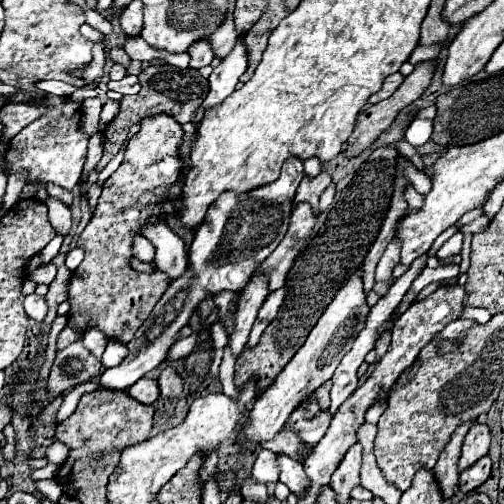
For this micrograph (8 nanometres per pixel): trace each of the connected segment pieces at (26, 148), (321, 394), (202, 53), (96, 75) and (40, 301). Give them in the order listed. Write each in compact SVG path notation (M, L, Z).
M46 93L46 97L36 105L48 107L48 113L34 119L30 127L24 127L22 133L18 133L10 141L10 149L6 151L4 159L4 169L6 173L26 171L28 183L54 183L62 189L72 191L80 183L90 139L90 135L82 131L82 109L70 97L64 99L52 93Z
M328 381L328 383L324 383L318 391L312 393L312 397L318 399L318 403L320 403L322 409L328 409L328 407L330 407L330 387L332 387L332 383Z
M204 39L202 43L190 45L188 53L190 53L190 65L194 69L200 69L204 65L210 65L212 59L214 59L214 51L212 51L212 45L210 45L210 39Z
M98 49L96 57L82 71L82 81L84 81L82 87L88 87L88 85L94 85L94 83L102 81L102 77L104 77L104 63L106 63L104 53L102 53L102 49Z
M32 293L32 295L28 295L28 297L26 297L26 301L24 301L24 309L26 309L26 313L28 313L28 317L30 317L30 319L34 319L34 321L38 321L38 323L42 323L42 321L44 321L44 317L46 317L48 305L46 305L46 299L44 299L44 297L40 297L40 295Z

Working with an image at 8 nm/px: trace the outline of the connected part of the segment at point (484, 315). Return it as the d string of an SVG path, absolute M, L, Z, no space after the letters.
M466 307L461 315L462 319L472 319L479 323L485 323L490 320L492 315L487 309Z

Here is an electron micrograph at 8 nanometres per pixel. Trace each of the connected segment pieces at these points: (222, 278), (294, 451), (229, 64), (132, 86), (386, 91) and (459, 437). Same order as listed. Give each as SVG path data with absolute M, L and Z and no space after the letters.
M288 159L282 167L282 175L270 187L258 187L250 195L222 193L216 203L210 205L206 221L196 231L190 245L190 265L184 275L174 279L168 291L154 307L150 319L138 329L136 339L128 343L130 355L112 369L100 375L100 387L126 391L148 371L156 369L176 343L178 333L190 323L190 317L206 297L214 297L220 291L242 291L250 281L256 267L278 247L288 231L294 193L304 177L300 159Z
M288 423L282 427L282 431L274 439L264 441L262 447L270 449L274 453L284 453L284 455L288 455L288 457L292 457L292 459L296 459L300 463L304 463L304 459L312 451L312 445L300 441L300 437L296 435L296 431Z
M242 33L238 37L236 47L230 51L230 55L226 55L220 61L220 65L214 67L210 75L210 93L204 99L204 109L210 109L222 103L222 99L226 99L236 89L236 83L240 75L246 71L246 67L248 67L248 51L246 51L244 33Z
M126 75L126 77L120 79L120 81L108 81L108 89L118 91L118 93L122 93L122 95L134 95L134 93L140 91L140 83L138 83L138 77Z
M394 73L394 75L390 75L386 81L384 81L384 85L382 85L382 89L378 91L378 93L374 93L370 99L368 99L368 103L378 103L378 101L384 101L386 97L390 97L398 87L400 87L400 83L404 81L404 75L402 73Z
M474 421L470 423L462 423L462 427L458 427L458 431L454 431L450 443L446 445L446 449L442 451L442 457L438 459L436 467L434 467L434 477L438 481L438 487L442 491L444 499L450 499L458 487L458 459L460 459L460 449L464 443L464 437L468 433L468 429L474 425Z

